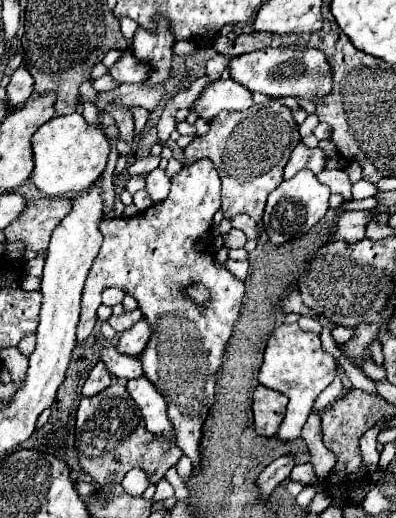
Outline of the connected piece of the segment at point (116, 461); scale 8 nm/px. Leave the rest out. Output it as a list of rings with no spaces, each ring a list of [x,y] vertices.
[[[110,384],[106,390],[92,398],[82,398],[76,410],[76,452],[80,466],[98,484],[122,482],[126,472],[134,466],[148,474],[148,480],[156,484],[164,478],[166,470],[180,460],[180,450],[166,438],[152,434],[144,426],[144,418],[136,402],[132,402],[126,386]]]

